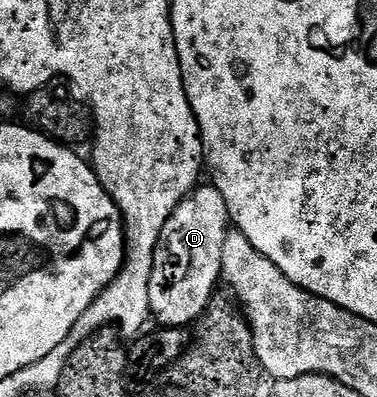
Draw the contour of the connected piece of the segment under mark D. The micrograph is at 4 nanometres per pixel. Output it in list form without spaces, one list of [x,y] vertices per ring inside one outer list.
[[[211,184],[193,188],[191,194],[177,206],[154,250],[150,310],[157,325],[184,330],[199,320],[213,296],[217,295],[221,283],[222,246],[229,231],[226,202]]]

